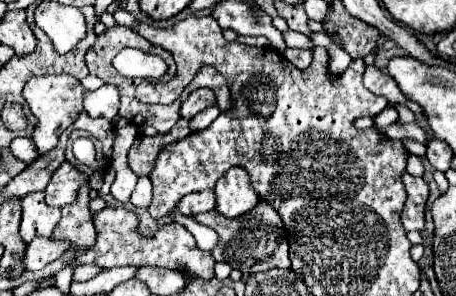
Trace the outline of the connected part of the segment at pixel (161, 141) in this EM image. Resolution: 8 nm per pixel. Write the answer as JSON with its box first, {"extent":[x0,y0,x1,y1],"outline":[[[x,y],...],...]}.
{"extent":[127,120,189,176],"outline":[[[179,120],[171,132],[167,134],[157,134],[157,136],[145,136],[145,134],[139,134],[129,150],[129,156],[127,156],[127,162],[129,162],[129,168],[137,174],[137,176],[149,176],[155,168],[155,160],[159,156],[159,152],[185,138],[189,134],[189,120]]]}

